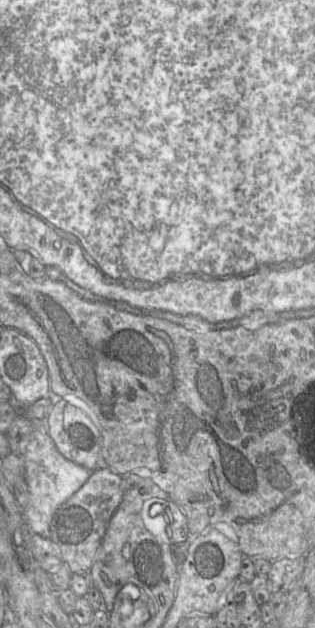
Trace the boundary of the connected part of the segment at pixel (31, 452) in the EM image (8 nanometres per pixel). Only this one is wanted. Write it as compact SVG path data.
M44 420L31 421L33 421L31 440L23 455L29 501L22 514L33 533L49 538L55 512L85 484L93 471L66 459L59 452Z

